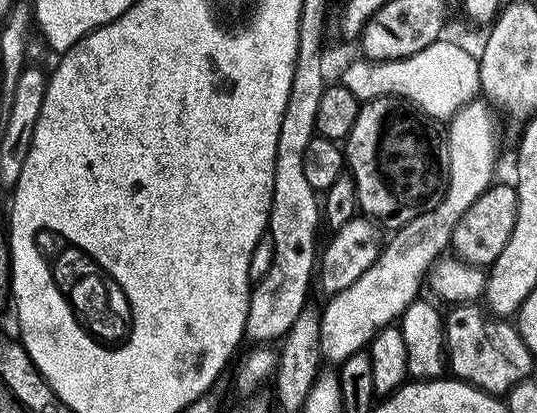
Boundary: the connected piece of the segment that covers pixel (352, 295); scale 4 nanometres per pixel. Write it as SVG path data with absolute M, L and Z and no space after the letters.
M476 99L466 105L465 108L461 109L460 112L451 119L448 127L450 128L450 135L447 134L446 137L446 145L449 154L449 180L445 188L444 200L441 201L436 209L425 211L417 215L414 219L414 223L410 223L406 228L395 230L393 237L396 238L394 238L389 245L387 242L387 244L383 246L378 263L374 263L374 267L370 267L370 271L366 271L366 275L362 275L362 279L358 279L358 283L354 283L354 287L346 287L346 291L342 291L338 296L331 298L331 300L327 302L329 304L328 306L323 306L320 319L320 338L322 339L322 351L324 352L325 362L331 363L331 361L333 361L333 366L339 367L344 364L346 359L350 359L354 355L365 352L365 350L371 346L373 339L375 339L383 329L393 328L393 326L403 318L404 312L410 308L413 303L421 300L422 293L420 293L420 288L422 288L423 285L425 288L426 278L431 274L432 266L449 252L452 244L452 236L456 230L457 223L462 219L462 215L466 215L466 211L470 211L470 207L474 207L474 203L478 203L478 199L482 199L482 195L485 194L485 191L490 189L495 182L496 178L494 178L494 175L496 173L496 163L498 161L498 139L496 137L495 129L496 121L491 116L492 114L494 114L493 110L485 102Z

